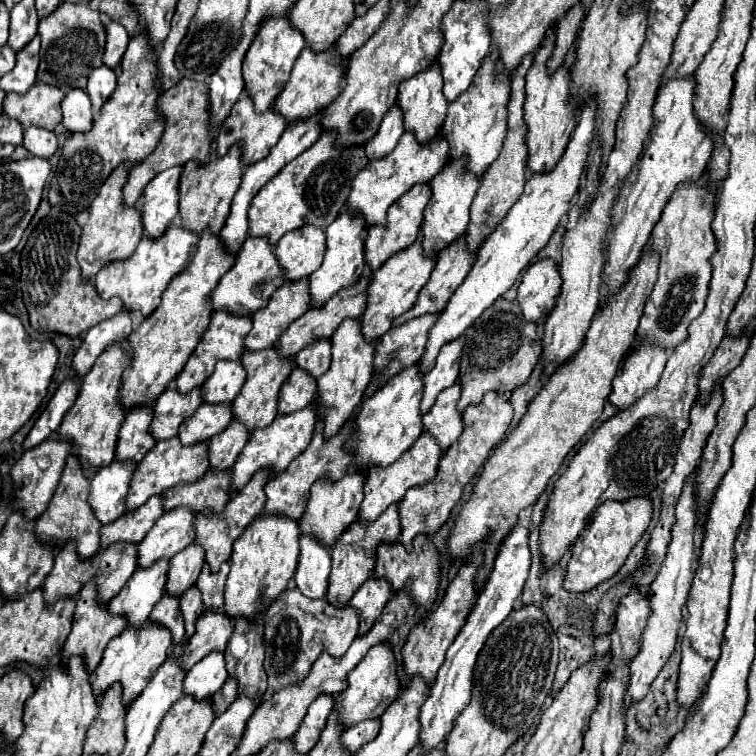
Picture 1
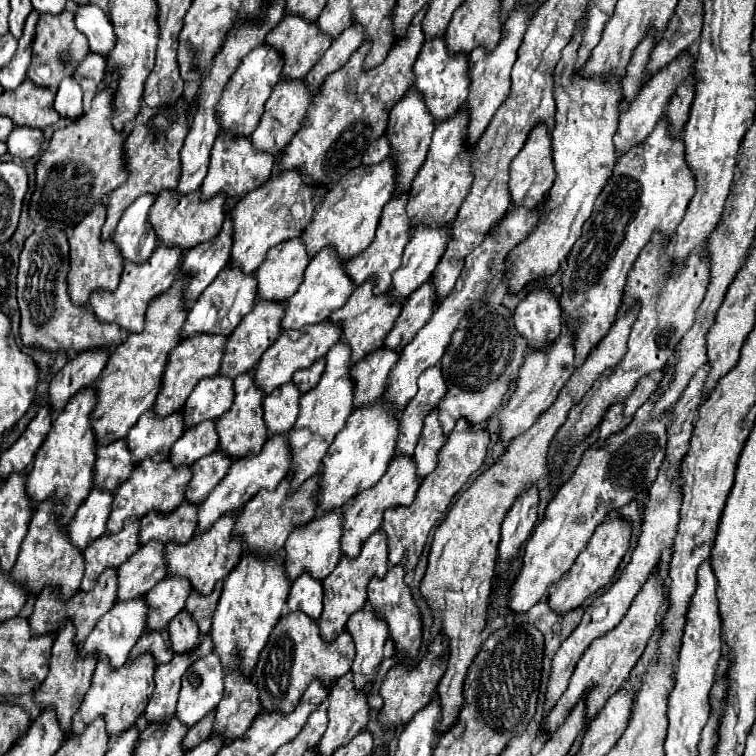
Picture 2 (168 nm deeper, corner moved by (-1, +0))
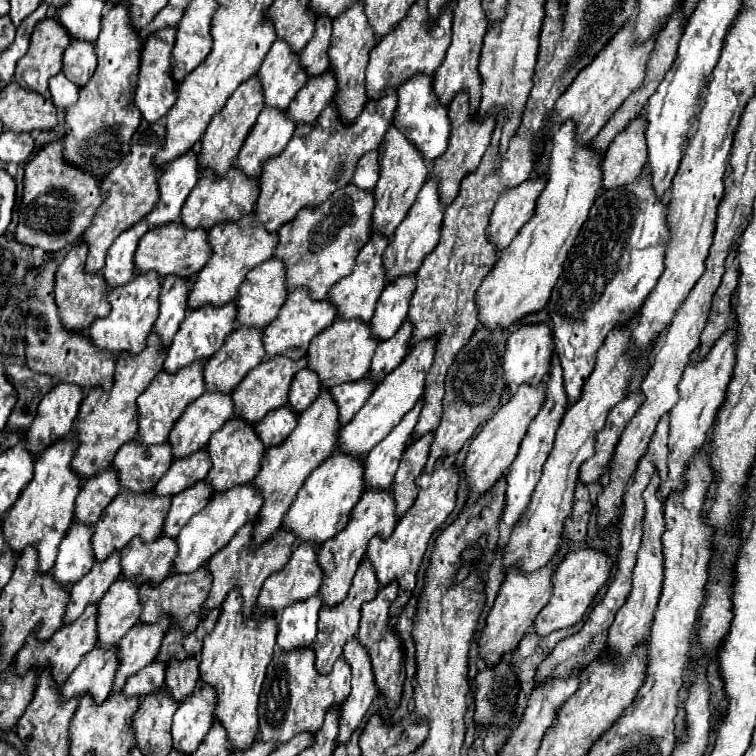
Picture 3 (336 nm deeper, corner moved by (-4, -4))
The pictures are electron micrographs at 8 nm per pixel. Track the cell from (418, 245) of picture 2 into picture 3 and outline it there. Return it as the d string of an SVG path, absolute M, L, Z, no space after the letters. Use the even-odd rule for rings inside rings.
M404 274L396 280L392 280L376 306L376 312L370 320L372 324L372 332L380 338L380 340L388 340L392 338L400 324L406 320L408 314L408 298L412 296L412 290L416 288L416 274Z

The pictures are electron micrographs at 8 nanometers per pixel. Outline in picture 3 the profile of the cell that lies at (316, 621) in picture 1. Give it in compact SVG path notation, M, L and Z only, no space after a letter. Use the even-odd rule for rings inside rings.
M312 648L292 650L292 654L276 652L268 664L268 674L260 694L260 738L274 742L288 742L300 732L320 730L326 712L334 704L342 704L350 692L352 668L342 658L336 660L336 666L330 674L320 674L316 670L316 654Z

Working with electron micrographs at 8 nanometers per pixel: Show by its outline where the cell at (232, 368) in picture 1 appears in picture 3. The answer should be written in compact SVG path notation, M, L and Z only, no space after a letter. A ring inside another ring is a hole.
M204 392L200 398L188 404L168 438L174 458L188 456L206 446L210 436L220 430L232 418L232 414L234 402L230 394Z

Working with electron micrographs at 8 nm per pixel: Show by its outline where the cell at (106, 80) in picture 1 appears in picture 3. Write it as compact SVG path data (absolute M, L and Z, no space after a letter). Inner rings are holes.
M72 40L68 50L64 52L64 70L62 70L76 86L88 84L88 78L96 72L96 52L88 42Z

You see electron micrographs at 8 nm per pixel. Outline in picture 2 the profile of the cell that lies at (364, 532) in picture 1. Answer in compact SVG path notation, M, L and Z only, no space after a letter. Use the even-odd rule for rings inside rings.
M377 530L363 546L361 546L361 554L353 560L349 558L341 558L337 568L329 574L329 578L325 578L323 584L323 614L319 618L319 632L321 638L325 642L333 642L337 638L337 634L341 634L345 630L345 624L349 620L351 614L355 614L357 610L361 610L365 606L365 594L367 594L367 584L371 578L381 578L383 574L387 574L387 536L383 534L383 530Z

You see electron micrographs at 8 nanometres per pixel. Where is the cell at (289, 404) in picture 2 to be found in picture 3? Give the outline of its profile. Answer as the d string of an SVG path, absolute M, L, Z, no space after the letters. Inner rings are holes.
M288 406L270 410L258 424L256 424L256 434L260 436L260 440L264 442L266 448L270 446L278 446L280 442L284 442L284 438L288 438L288 434L296 428L298 422L298 414L292 414L292 410L288 410Z

